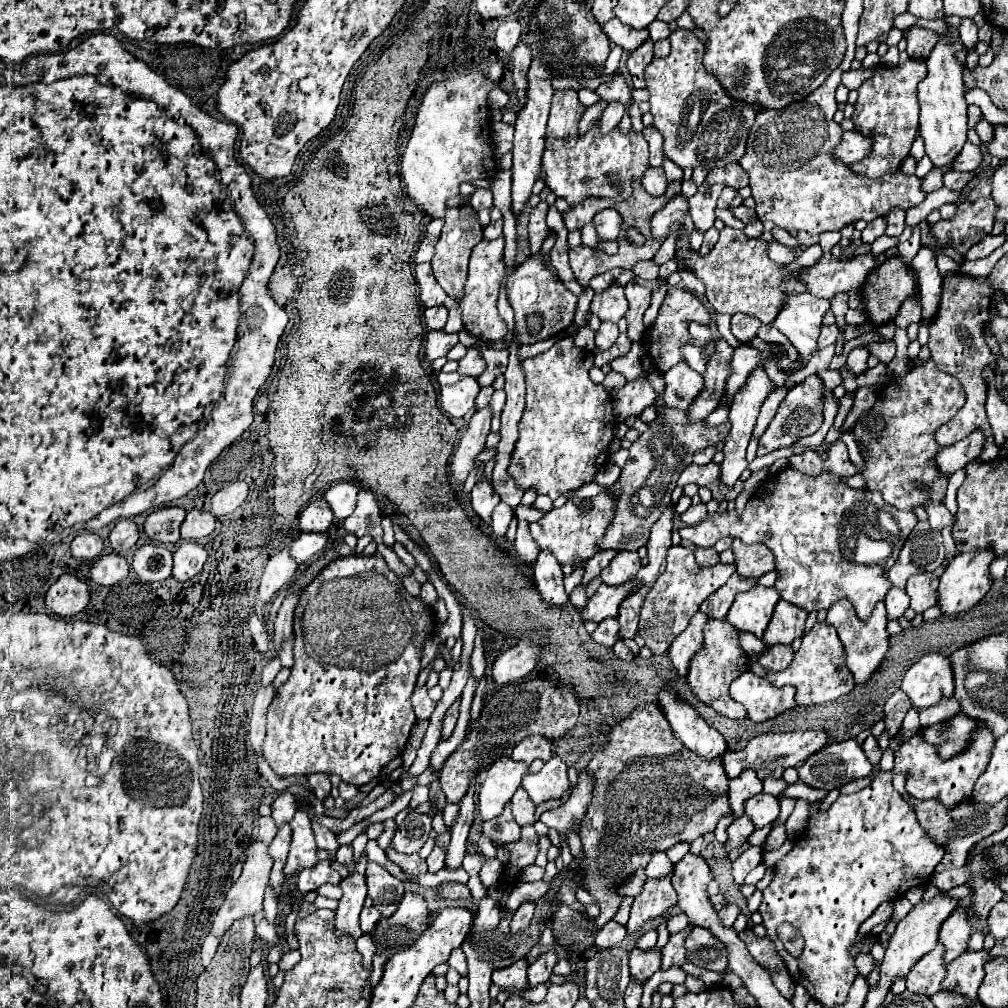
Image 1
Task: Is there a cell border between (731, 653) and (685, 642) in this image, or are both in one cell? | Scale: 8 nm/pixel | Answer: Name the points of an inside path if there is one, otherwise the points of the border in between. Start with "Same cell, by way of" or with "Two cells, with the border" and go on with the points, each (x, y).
Two cells, with the border (687, 677), (690, 661), (692, 661), (693, 656), (696, 655), (696, 653), (700, 651), (702, 647), (704, 647), (704, 627), (711, 618)

